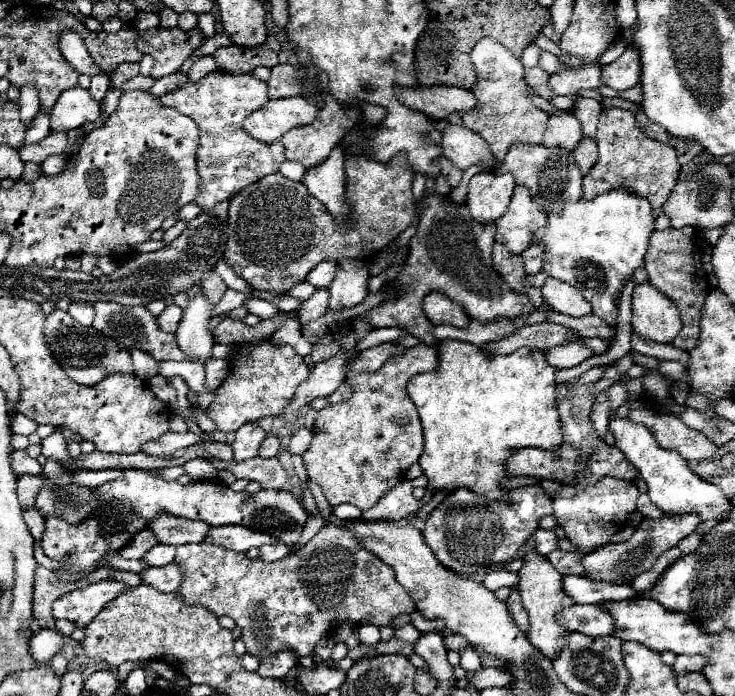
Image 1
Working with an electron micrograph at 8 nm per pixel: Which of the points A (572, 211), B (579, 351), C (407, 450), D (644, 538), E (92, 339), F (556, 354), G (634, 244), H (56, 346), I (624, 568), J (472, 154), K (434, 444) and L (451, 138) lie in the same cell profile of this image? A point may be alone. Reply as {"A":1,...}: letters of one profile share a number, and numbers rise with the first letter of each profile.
{"A":1,"B":2,"C":3,"D":4,"E":5,"F":2,"G":1,"H":5,"I":4,"J":6,"K":7,"L":6}

